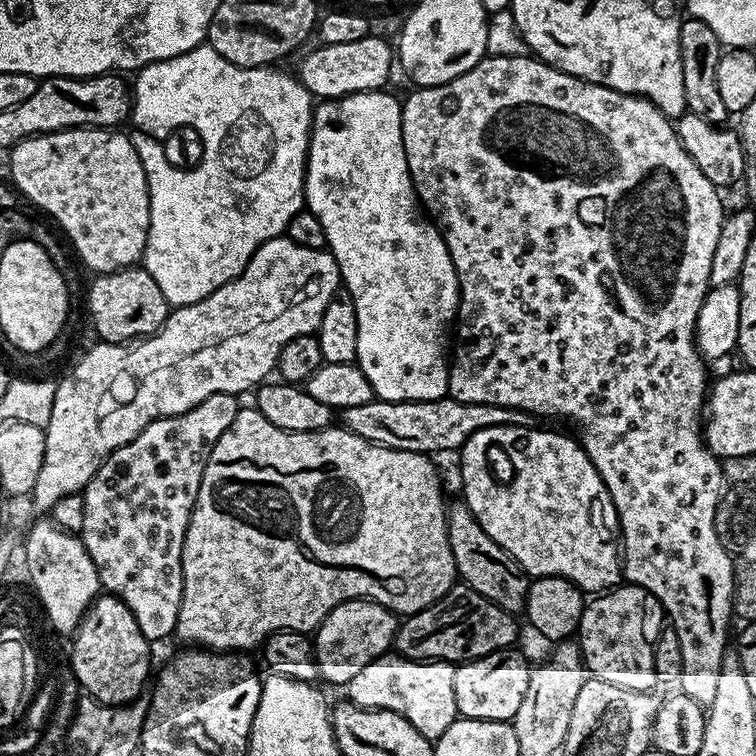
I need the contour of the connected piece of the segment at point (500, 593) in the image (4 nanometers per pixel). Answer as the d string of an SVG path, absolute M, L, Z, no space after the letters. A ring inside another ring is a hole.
M457 502L447 509L448 517L448 541L450 550L454 554L457 577L468 587L474 589L482 598L494 602L498 607L505 608L513 614L523 613L524 599L528 597L529 577L523 566L513 558L486 530L482 530L480 523L472 516L468 505Z

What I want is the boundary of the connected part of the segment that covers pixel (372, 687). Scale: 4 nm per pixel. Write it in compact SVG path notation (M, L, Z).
M385 654L370 662L346 685L347 699L363 708L390 710L402 714L414 730L435 741L458 718L454 702L455 667L446 660L405 660L399 654Z

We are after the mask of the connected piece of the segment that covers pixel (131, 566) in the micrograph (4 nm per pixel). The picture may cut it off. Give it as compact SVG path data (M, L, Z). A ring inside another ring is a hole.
M231 392L210 394L210 398L198 402L196 408L186 410L177 416L164 416L160 420L150 422L150 426L146 426L133 440L126 442L126 446L114 449L104 459L102 466L94 474L94 478L90 478L90 482L84 487L82 493L84 497L84 517L82 518L82 530L78 533L79 538L86 546L86 554L90 554L90 562L94 562L94 570L98 570L101 589L109 596L117 596L127 606L130 614L134 614L134 622L138 622L138 630L149 642L164 640L167 636L171 637L176 631L178 610L182 602L182 546L186 538L186 530L188 529L192 512L196 508L198 490L202 486L202 474L206 470L210 450L214 450L218 438L222 438L222 434L228 429L230 422L234 422L238 411L236 400L237 397Z

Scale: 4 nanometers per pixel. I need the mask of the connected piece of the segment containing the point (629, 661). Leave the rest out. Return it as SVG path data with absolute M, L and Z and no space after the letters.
M624 582L593 595L585 603L578 643L584 667L595 679L639 692L652 692L657 687L652 640L644 629L644 603L649 603L649 600L644 588Z

